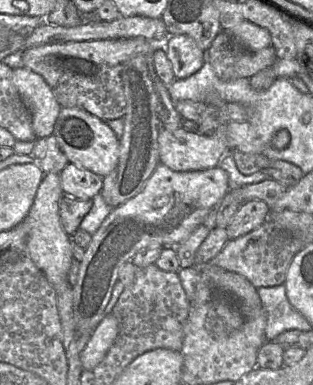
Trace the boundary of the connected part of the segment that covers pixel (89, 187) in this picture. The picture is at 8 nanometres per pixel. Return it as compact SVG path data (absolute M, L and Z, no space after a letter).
M68 163L60 172L60 182L65 195L77 200L91 200L101 192L103 177Z

